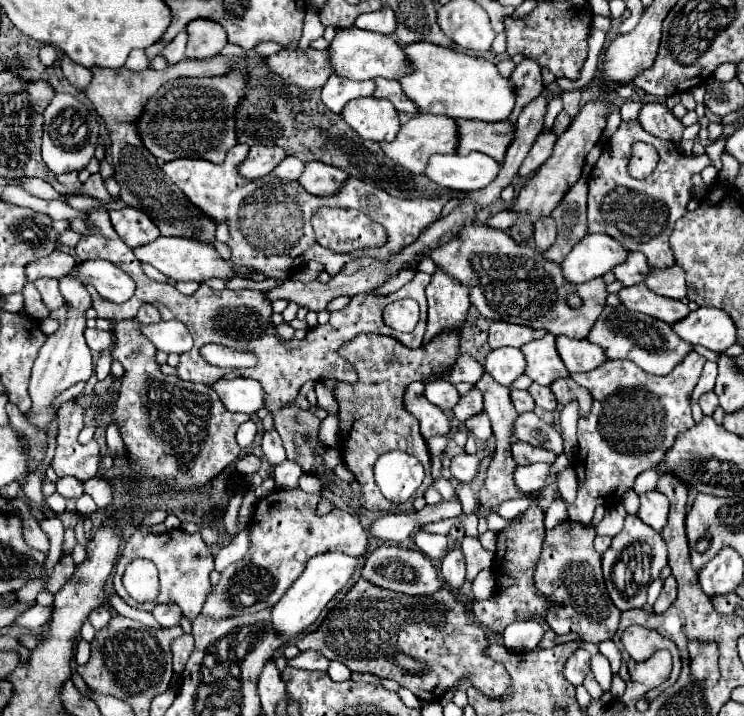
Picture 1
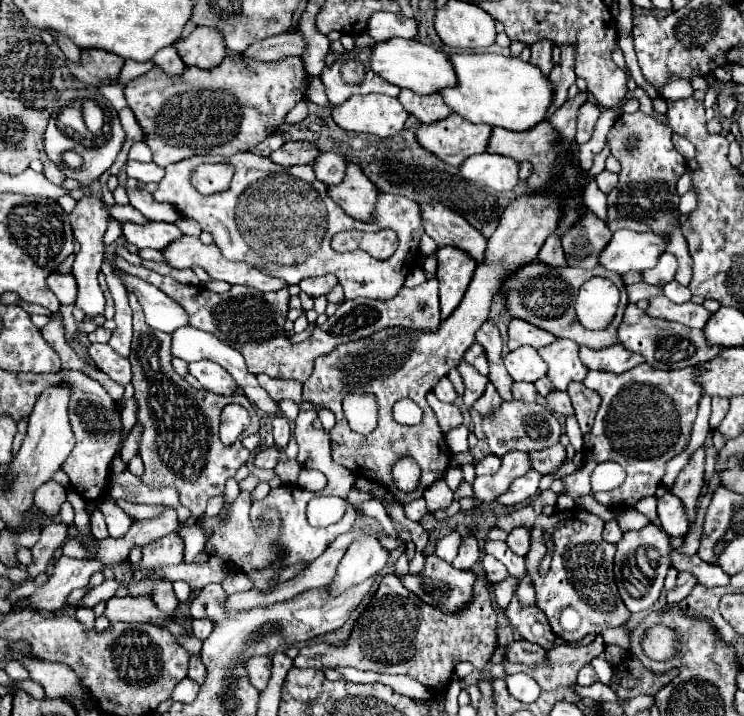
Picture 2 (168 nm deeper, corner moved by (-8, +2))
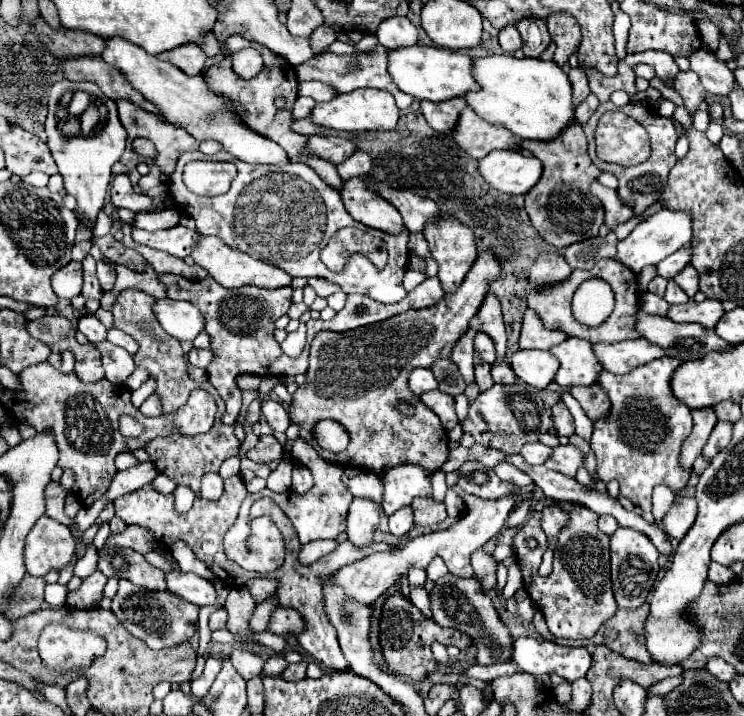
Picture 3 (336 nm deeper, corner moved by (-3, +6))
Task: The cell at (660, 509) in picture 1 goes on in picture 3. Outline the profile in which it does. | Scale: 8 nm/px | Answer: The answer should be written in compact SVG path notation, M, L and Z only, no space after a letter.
M677 497L671 511L663 519L663 529L675 539L683 539L683 535L693 527L697 515L697 503L691 497Z

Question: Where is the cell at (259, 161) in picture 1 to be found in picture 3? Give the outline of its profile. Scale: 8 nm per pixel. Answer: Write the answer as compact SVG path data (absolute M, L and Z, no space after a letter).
M309 137L307 147L311 147L311 153L315 153L321 159L327 159L335 165L343 163L343 159L347 159L355 151L359 151L359 145L345 137Z

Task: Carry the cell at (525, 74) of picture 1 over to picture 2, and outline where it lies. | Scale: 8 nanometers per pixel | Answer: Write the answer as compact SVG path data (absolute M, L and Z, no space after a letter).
M540 41L540 43L534 43L532 47L530 47L530 51L532 51L532 57L530 57L530 63L532 65L536 65L544 75L548 75L550 71L552 71L552 67L554 67L554 63L552 63L552 57L550 57L550 51L552 51L552 43L548 43L548 41Z

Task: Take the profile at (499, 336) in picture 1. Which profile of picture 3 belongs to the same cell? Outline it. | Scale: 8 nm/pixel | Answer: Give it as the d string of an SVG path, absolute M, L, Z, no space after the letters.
M527 309L523 317L523 329L521 329L521 339L519 347L521 349L551 349L559 343L563 343L567 335L563 331L551 331L543 327L539 315L535 311Z

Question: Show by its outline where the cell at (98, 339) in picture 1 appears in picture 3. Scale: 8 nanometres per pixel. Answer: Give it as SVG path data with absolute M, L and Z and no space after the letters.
M91 313L79 317L77 329L89 339L89 343L101 343L101 341L107 339L105 325L101 325L101 321L95 315L91 315Z

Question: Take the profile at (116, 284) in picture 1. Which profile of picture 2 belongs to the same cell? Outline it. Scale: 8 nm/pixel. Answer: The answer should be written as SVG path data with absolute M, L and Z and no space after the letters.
M114 269L114 275L124 283L128 293L134 293L138 297L138 301L140 301L140 305L144 309L144 315L146 315L146 323L152 329L158 329L158 331L164 331L164 333L172 333L178 327L188 325L186 311L180 305L176 305L158 287L146 283L140 277L128 275L126 271L120 271L120 269Z

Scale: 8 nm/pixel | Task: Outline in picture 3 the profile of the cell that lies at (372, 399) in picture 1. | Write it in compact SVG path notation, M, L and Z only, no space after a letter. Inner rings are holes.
M479 251L479 257L475 265L471 267L471 271L467 273L465 281L453 293L447 293L435 305L427 309L417 309L417 311L411 309L391 319L379 321L375 325L359 327L353 331L343 331L343 333L319 331L319 335L311 341L307 381L295 391L293 401L289 405L291 423L301 427L299 437L307 443L313 443L311 447L315 447L315 451L329 463L343 463L343 465L351 465L351 467L359 467L359 469L367 469L375 473L383 473L385 469L403 465L403 463L417 463L429 471L437 471L447 461L449 435L439 423L439 417L431 409L423 407L421 399L407 387L407 377L411 369L415 367L429 367L437 359L451 357L453 345L469 329L469 319L475 315L475 311L479 311L491 281L495 281L499 273L501 273L501 265L495 259L495 255L491 251ZM401 403L409 403L411 407L415 407L417 415L411 415L411 417L403 415L399 411ZM321 419L333 419L345 427L345 431L349 433L349 445L345 451L331 453L319 447L311 429Z

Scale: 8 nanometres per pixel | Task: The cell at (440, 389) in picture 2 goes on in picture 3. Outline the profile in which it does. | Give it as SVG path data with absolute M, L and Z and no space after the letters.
M413 369L411 375L409 375L409 389L411 389L415 395L421 395L421 393L425 393L425 391L437 389L437 381L435 381L435 377L431 375L429 369Z

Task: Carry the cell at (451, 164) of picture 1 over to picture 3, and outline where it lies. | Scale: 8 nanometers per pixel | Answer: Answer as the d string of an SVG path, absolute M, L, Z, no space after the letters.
M491 151L479 161L483 179L501 193L525 195L541 177L541 161L523 157L519 151Z

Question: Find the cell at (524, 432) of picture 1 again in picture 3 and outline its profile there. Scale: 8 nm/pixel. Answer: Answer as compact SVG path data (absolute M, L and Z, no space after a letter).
M523 383L513 385L493 385L491 389L479 393L479 397L469 405L467 417L461 421L463 433L475 437L483 447L493 447L505 453L519 453L521 445L539 441L539 435L553 427L553 419L545 409L541 397Z

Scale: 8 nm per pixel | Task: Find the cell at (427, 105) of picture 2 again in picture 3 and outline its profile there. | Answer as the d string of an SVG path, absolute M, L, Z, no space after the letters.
M463 97L441 101L441 103L421 101L421 109L423 109L423 115L429 121L429 125L433 129L437 129L439 133L445 133L445 135L455 131L459 115L465 107L467 107L467 101Z

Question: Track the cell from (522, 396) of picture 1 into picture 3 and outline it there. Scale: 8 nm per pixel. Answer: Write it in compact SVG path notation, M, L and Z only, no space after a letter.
M495 359L493 367L491 367L491 375L493 375L495 383L503 383L503 385L515 383L515 373L511 371L511 367L505 359Z

